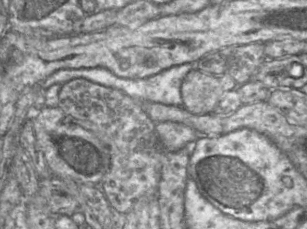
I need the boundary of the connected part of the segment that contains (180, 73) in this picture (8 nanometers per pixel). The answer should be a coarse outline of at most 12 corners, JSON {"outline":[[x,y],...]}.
{"outline":[[194,64],[142,79],[103,67],[60,69],[39,85],[75,78],[118,89],[139,102],[183,105],[181,84]]}

